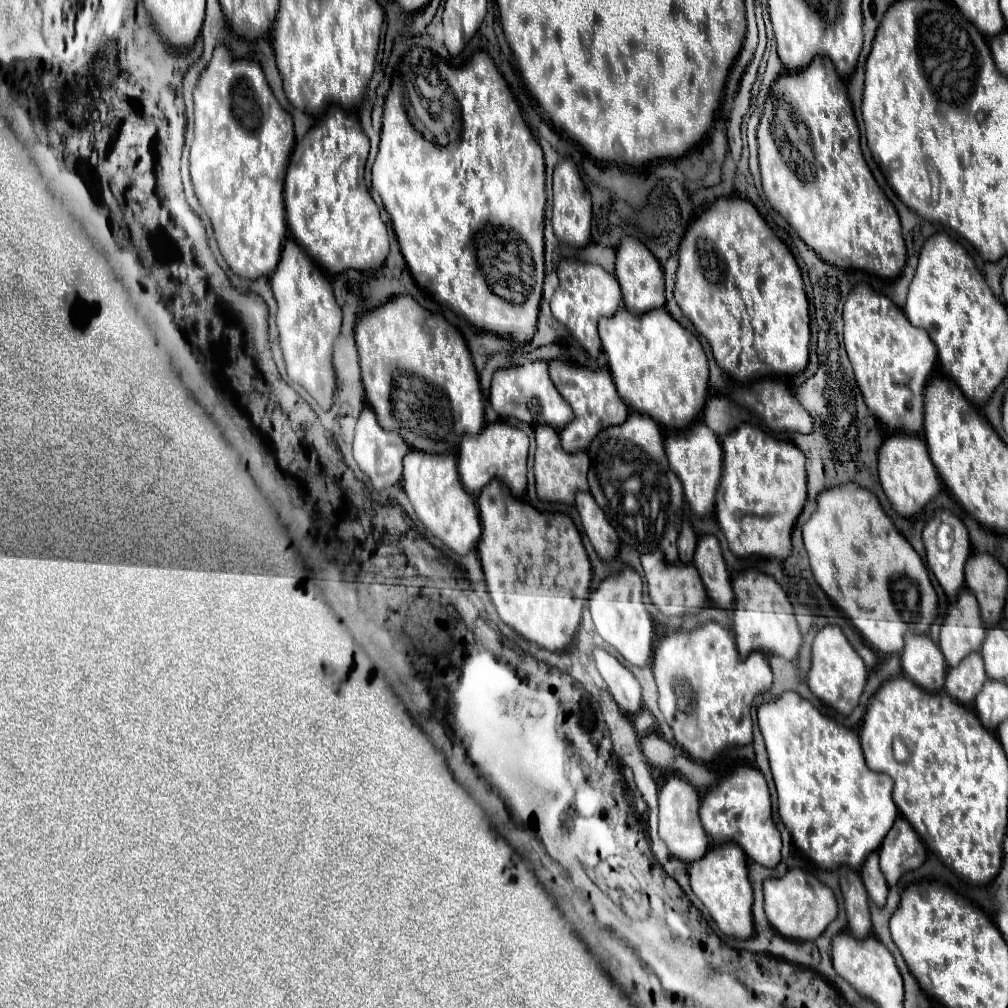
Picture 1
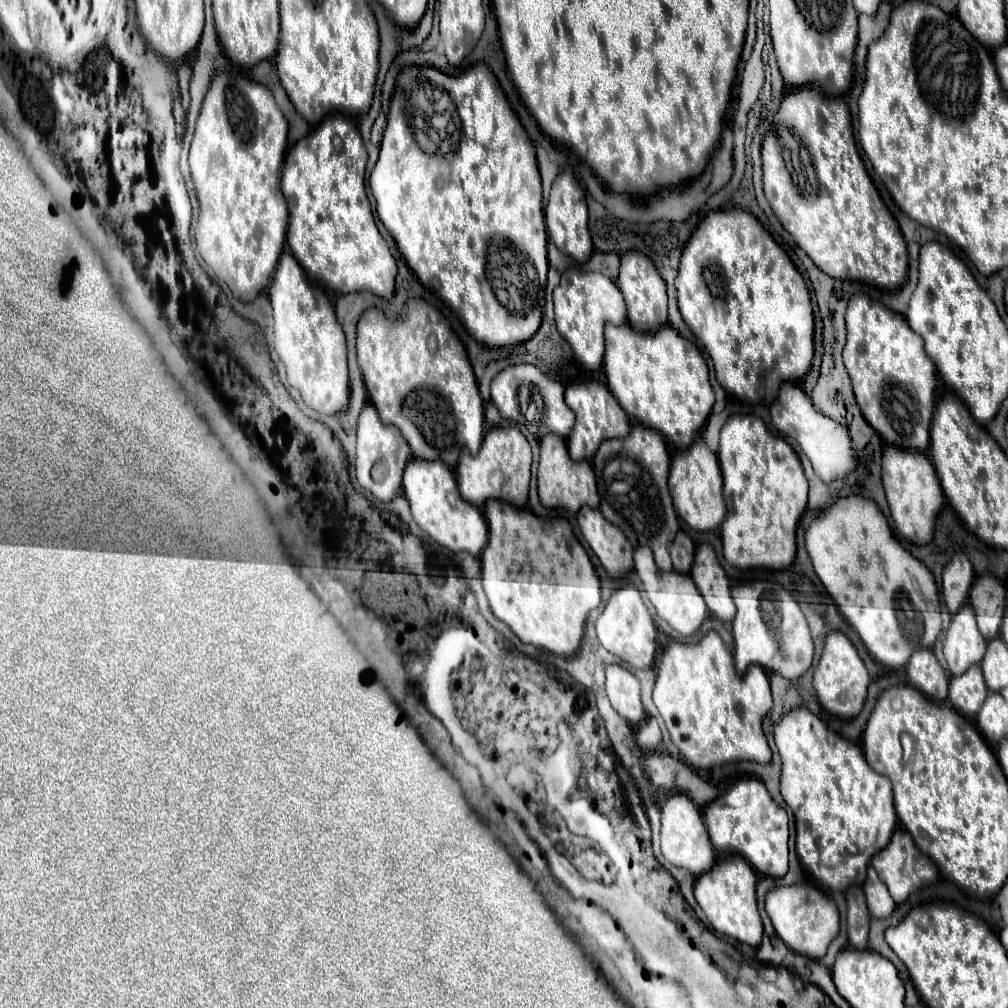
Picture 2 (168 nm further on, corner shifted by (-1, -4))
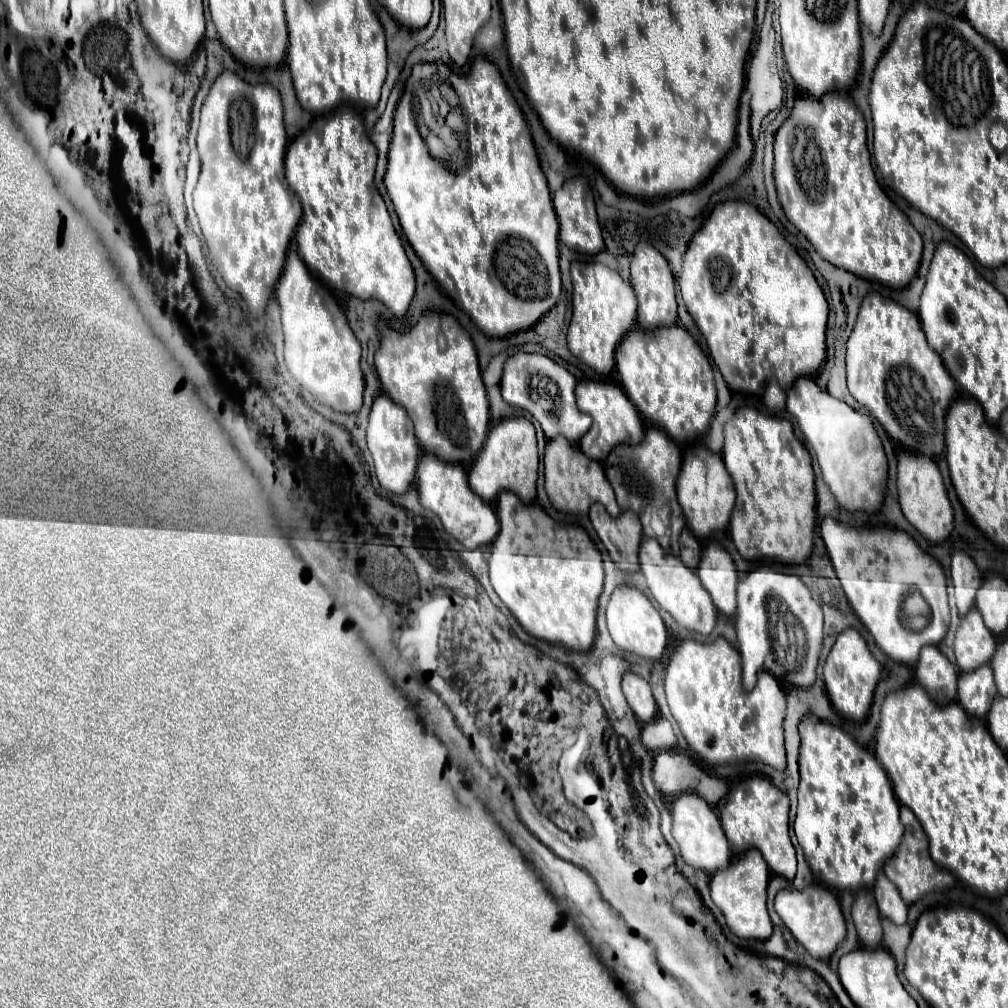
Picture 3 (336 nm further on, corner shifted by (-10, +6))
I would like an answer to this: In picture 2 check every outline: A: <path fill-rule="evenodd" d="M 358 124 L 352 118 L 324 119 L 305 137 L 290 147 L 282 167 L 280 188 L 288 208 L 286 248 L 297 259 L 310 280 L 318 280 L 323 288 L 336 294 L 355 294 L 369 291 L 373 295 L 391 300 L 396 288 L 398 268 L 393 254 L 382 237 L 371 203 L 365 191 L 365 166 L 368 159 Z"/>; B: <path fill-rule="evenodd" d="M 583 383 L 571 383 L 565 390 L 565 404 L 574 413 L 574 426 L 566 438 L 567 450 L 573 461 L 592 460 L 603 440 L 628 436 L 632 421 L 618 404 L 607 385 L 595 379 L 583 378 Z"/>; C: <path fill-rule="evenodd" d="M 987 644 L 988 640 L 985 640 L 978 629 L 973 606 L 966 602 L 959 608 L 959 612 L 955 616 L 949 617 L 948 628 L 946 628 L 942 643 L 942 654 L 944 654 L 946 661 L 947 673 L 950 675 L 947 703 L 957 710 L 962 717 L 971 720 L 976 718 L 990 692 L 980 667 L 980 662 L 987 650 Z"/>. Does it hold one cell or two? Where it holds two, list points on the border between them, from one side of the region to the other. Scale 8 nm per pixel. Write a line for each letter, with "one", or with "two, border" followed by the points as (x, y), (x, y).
A: one
B: one
C: two, border (979, 664), (971, 664), (962, 673), (950, 676)

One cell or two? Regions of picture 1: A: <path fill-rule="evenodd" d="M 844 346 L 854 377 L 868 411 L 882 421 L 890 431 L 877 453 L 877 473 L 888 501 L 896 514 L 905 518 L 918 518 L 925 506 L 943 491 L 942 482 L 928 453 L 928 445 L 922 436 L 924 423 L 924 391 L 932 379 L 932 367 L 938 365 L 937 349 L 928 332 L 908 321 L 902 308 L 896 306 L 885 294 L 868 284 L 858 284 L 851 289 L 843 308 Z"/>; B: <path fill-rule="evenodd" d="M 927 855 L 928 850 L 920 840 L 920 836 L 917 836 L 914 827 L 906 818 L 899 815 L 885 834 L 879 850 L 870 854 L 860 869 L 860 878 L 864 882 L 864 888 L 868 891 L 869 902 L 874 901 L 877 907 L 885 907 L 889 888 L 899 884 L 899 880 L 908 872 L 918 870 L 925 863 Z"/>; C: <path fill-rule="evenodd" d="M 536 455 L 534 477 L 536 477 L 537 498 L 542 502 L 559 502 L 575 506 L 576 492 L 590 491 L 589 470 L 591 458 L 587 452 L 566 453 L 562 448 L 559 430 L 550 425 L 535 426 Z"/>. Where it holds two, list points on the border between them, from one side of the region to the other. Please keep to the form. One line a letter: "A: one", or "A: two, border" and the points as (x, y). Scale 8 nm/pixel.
A: two, border (890, 432), (906, 433), (921, 435)
B: two, border (877, 852), (880, 871), (884, 880), (890, 886)
C: one

